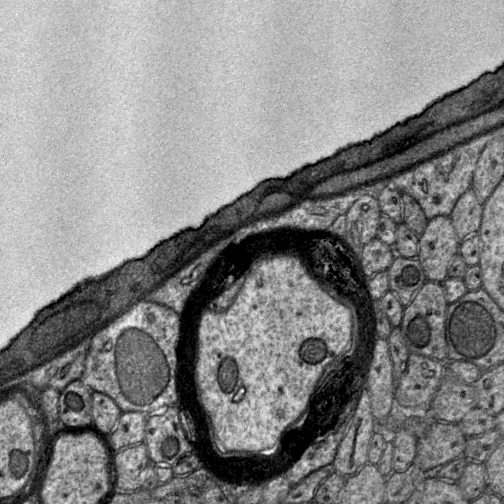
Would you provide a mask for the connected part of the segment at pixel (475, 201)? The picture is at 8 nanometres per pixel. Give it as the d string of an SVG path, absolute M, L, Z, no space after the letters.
M471 187L457 200L450 218L460 241L472 234L478 234L483 215L481 203Z

